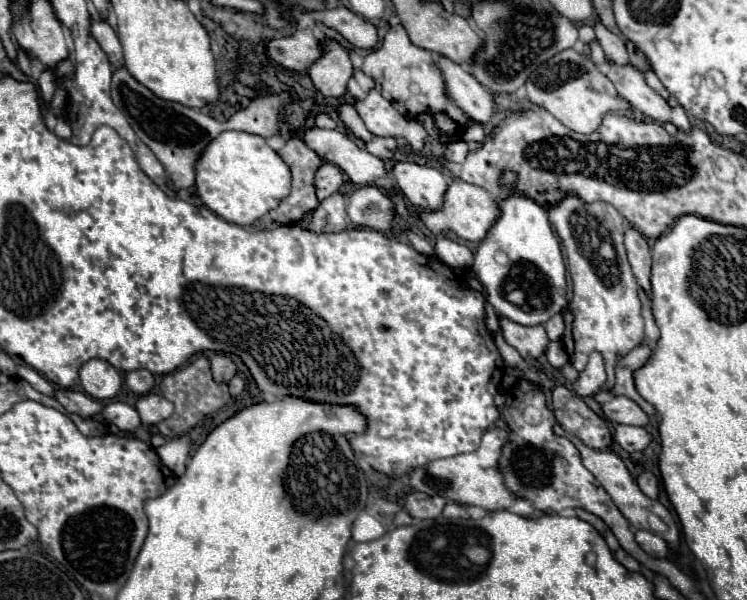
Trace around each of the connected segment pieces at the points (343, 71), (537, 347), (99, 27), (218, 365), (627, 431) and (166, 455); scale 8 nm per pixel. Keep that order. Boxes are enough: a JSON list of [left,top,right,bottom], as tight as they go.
[[309,41,353,97],[501,319,549,361],[91,19,123,65],[211,353,237,383],[615,425,651,453],[157,435,191,475]]

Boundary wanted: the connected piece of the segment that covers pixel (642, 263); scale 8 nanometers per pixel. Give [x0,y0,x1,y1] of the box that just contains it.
[625,227,651,297]

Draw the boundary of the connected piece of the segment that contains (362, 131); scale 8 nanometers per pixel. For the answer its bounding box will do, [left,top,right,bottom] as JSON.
[339,105,375,141]

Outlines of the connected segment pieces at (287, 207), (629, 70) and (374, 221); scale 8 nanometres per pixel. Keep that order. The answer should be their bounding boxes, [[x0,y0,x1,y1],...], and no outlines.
[[269,137,321,225],[607,65,691,133],[347,187,393,231]]

